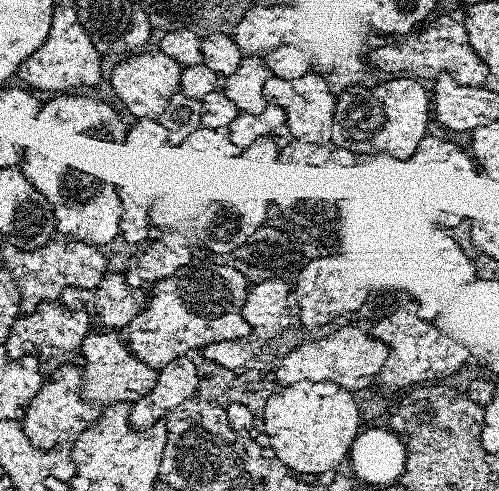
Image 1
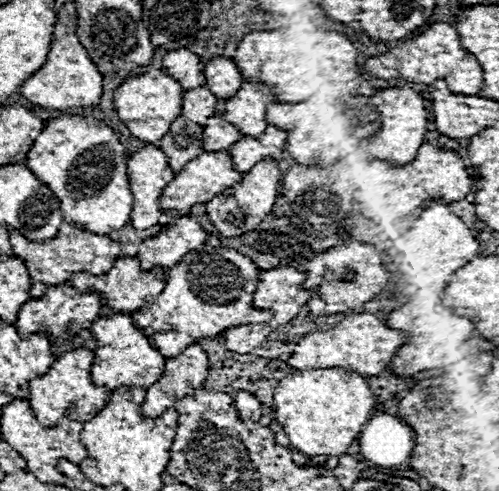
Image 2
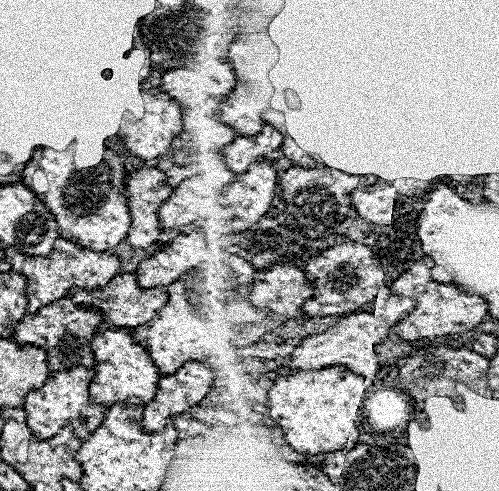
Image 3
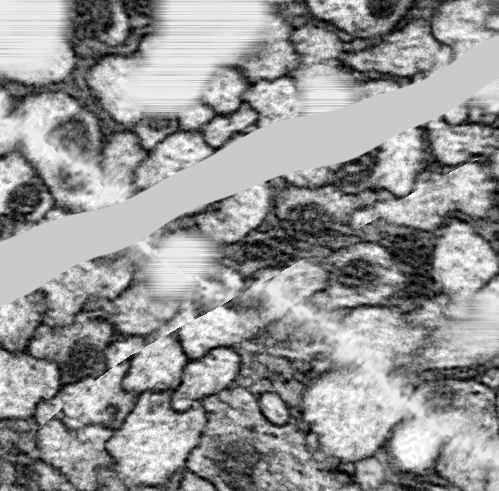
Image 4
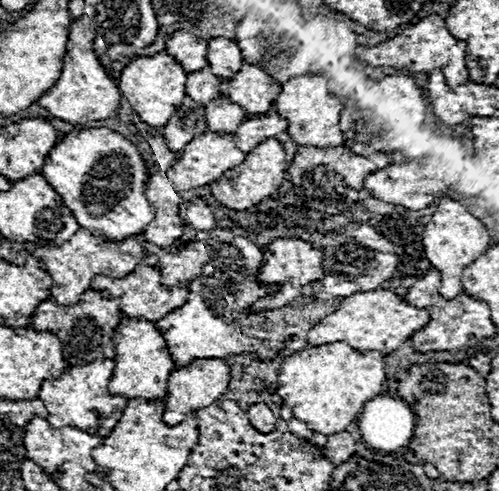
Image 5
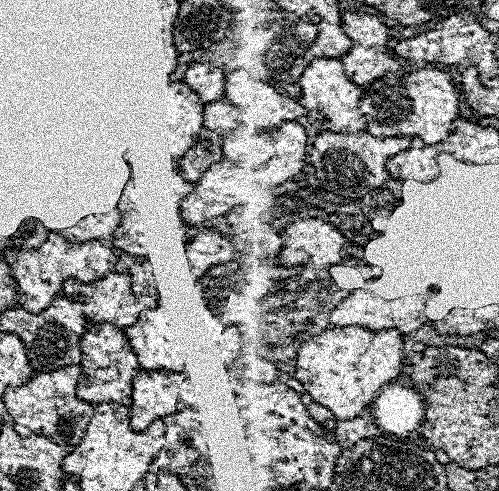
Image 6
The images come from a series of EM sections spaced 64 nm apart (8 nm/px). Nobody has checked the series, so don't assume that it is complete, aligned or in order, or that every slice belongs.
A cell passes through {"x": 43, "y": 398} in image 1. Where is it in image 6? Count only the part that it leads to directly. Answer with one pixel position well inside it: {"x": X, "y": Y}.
{"x": 47, "y": 405}

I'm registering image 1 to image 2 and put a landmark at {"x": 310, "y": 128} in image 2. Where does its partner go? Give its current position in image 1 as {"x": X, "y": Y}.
{"x": 308, "y": 105}

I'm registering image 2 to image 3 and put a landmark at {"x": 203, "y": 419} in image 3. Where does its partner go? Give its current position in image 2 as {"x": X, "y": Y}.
{"x": 207, "y": 402}

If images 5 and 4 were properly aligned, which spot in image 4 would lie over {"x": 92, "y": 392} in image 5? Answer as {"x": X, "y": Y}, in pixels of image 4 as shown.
{"x": 108, "y": 390}

